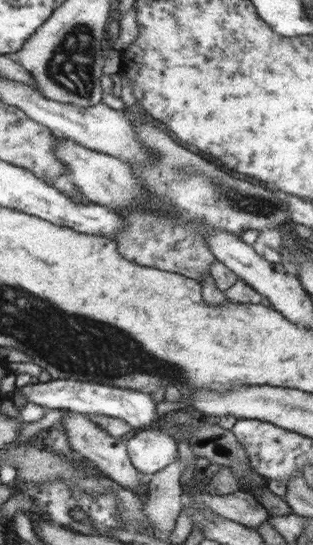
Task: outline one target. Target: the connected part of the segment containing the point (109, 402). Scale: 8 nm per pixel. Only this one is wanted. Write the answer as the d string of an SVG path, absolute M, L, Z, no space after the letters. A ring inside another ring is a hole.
M51 379L49 382L27 384L23 387L22 393L29 402L41 405L45 410L65 409L81 414L99 414L121 418L133 425L137 431L142 431L144 427L149 427L153 425L153 422L163 418L163 415L157 414L157 402L160 398L158 394L115 387L98 381Z

